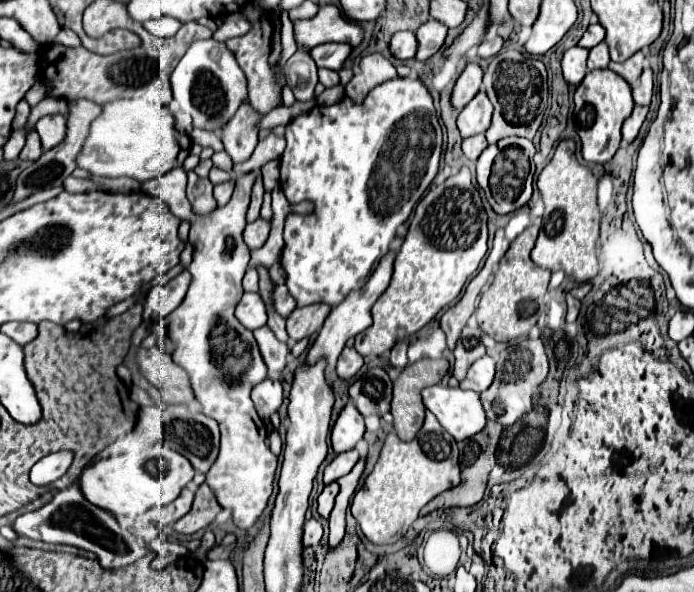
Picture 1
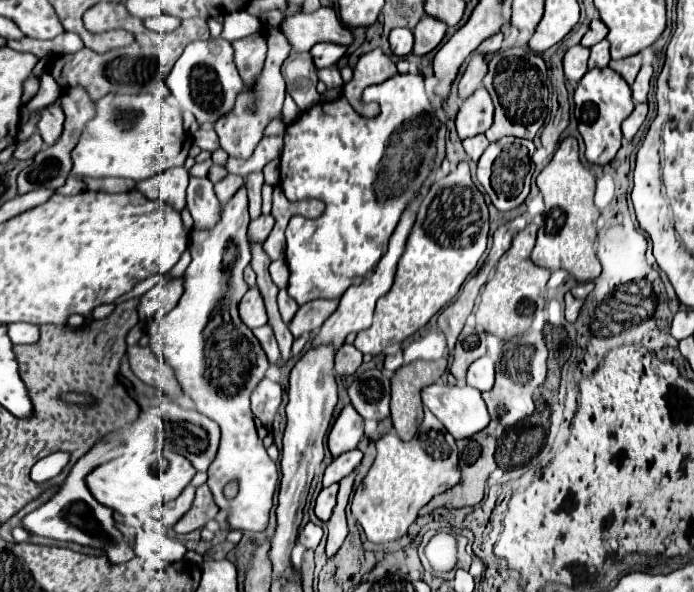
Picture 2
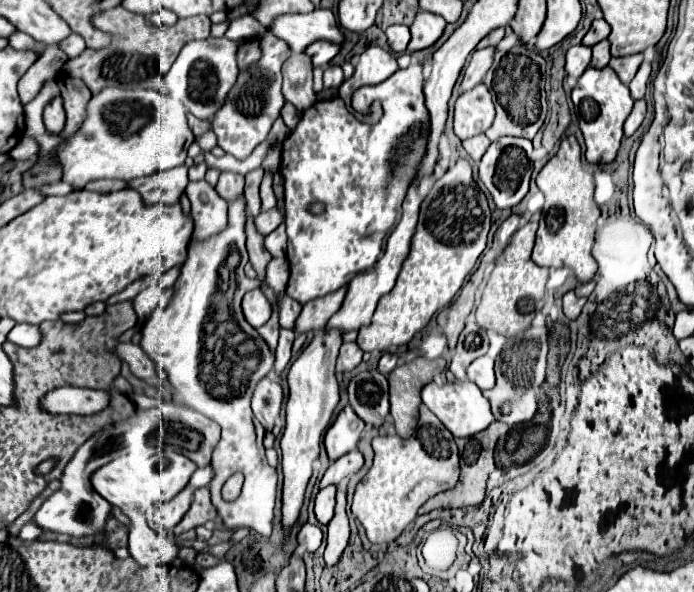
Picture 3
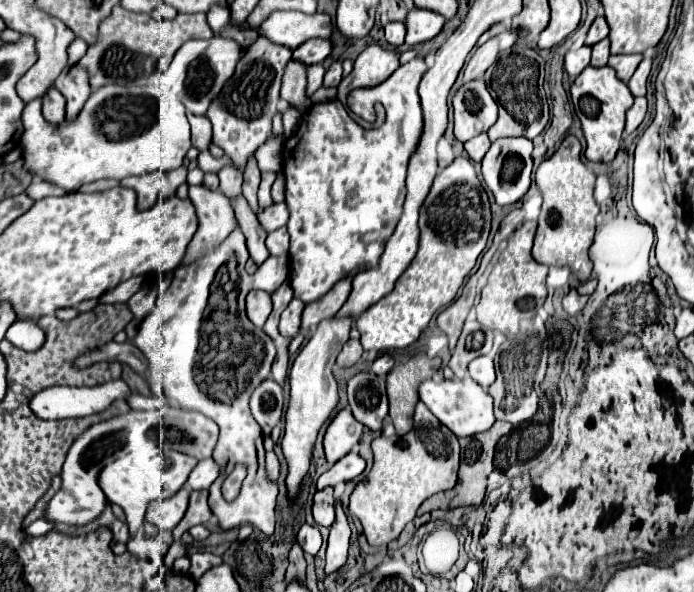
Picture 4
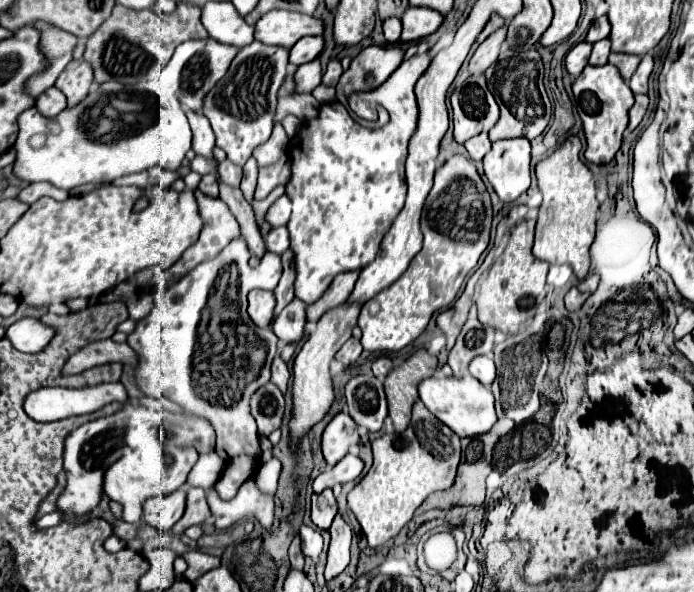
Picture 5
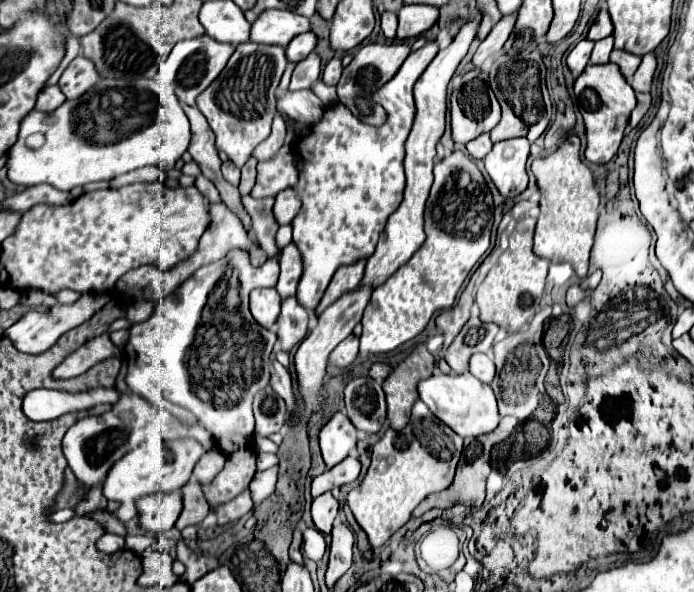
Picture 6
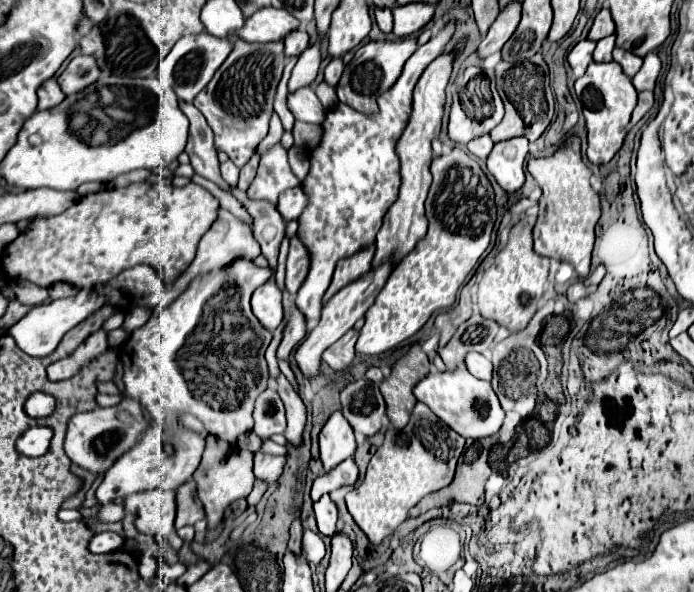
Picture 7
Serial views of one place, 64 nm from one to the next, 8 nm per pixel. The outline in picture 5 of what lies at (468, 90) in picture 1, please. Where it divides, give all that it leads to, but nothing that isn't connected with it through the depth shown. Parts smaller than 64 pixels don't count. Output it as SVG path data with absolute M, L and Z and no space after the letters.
M506 26L496 30L494 34L490 34L480 46L478 50L474 52L474 56L470 58L470 64L468 64L468 74L484 74L484 70L488 66L492 66L498 58L498 52L500 52L500 44L502 40L506 38Z

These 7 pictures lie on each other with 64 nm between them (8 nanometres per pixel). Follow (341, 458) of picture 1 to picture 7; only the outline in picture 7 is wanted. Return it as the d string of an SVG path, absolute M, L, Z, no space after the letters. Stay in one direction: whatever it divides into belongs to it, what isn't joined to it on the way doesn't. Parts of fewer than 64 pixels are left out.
M348 458L340 462L336 468L330 472L318 476L312 486L312 500L318 500L322 494L328 494L340 486L352 486L358 480L358 466L354 458Z

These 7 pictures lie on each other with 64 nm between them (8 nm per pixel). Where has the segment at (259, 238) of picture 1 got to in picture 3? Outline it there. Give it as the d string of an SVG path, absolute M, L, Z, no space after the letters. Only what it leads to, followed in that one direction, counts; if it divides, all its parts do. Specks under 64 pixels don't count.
M272 208L272 210L268 210L268 212L260 212L260 214L254 218L256 230L258 230L262 236L268 236L272 230L276 230L280 222L282 222L282 214L280 214L278 208Z

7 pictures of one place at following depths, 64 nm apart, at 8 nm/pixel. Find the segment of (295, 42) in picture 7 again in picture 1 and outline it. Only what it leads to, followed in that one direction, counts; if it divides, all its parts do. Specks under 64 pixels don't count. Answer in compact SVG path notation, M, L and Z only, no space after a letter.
M320 44L310 50L310 56L314 58L318 68L328 68L338 72L342 70L350 52L352 52L352 46L348 44Z

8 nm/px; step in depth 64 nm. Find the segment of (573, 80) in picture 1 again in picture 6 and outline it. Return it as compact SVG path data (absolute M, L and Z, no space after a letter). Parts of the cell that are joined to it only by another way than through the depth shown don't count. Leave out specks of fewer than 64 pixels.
M580 40L580 42L570 50L570 54L568 54L568 58L566 58L566 64L568 64L570 72L574 74L574 78L580 76L582 70L586 68L586 64L588 64L588 60L590 60L592 48L594 48L594 42L590 42L590 40Z

